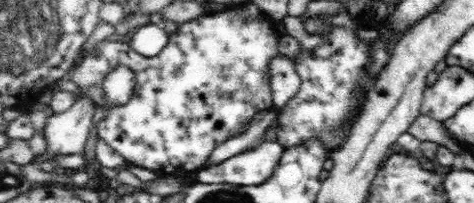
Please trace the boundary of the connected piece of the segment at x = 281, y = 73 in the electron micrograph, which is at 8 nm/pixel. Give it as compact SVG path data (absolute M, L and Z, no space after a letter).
M286 55L274 56L268 64L270 88L274 108L282 108L300 88L300 77L294 69L292 59Z

